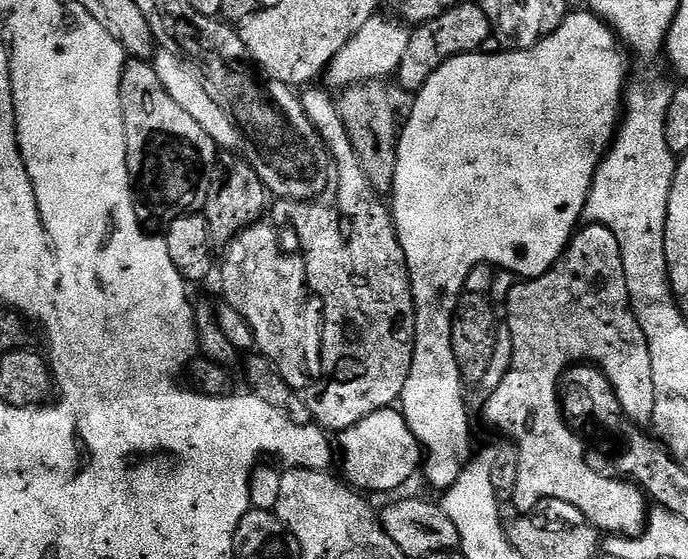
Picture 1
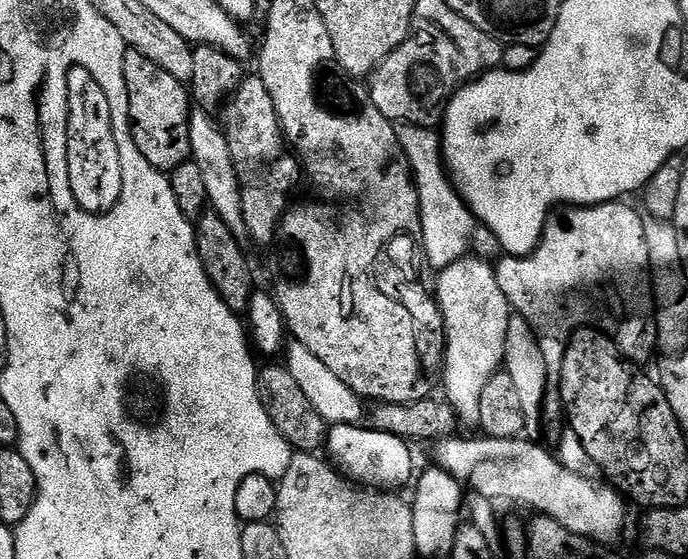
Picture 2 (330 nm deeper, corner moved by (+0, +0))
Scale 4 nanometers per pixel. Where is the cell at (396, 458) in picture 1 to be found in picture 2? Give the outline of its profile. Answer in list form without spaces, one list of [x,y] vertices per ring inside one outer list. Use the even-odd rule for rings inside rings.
[[[333,424],[326,432],[326,452],[331,463],[349,481],[369,490],[400,490],[408,479],[413,479],[412,452],[408,448],[409,441],[389,432],[377,432],[371,426]]]

